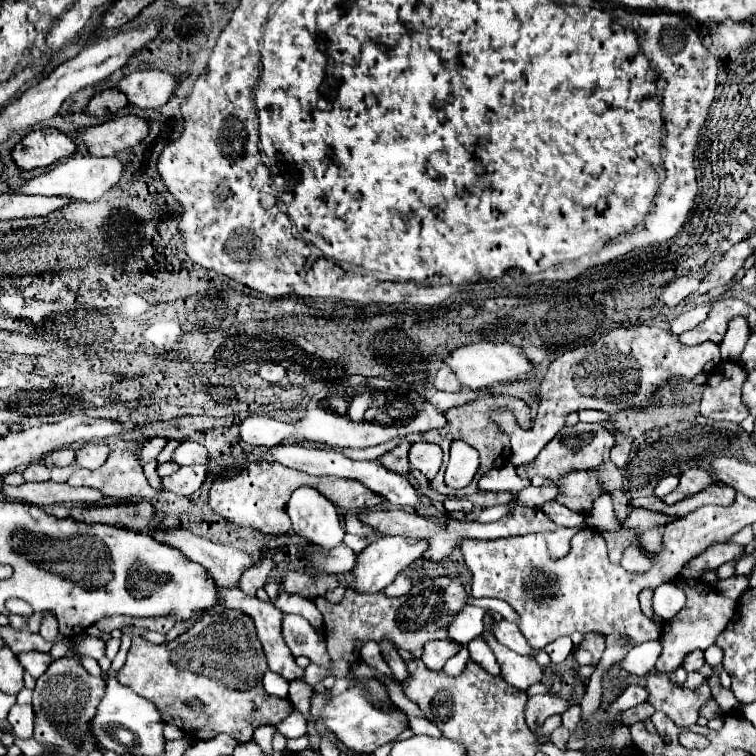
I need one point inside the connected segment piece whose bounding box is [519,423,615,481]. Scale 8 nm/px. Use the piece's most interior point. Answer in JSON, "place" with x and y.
{"place":[582,447]}

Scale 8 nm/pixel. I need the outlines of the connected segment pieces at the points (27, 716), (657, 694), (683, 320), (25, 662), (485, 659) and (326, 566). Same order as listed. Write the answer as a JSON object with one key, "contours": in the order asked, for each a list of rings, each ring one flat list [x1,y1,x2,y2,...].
{"contours":[[[13,705,9,711,11,729,19,739,27,739,33,735,33,709,31,705]],[[649,675,647,677,647,703,659,711,669,713,669,717,677,723,677,727,695,725,699,719,701,707,711,701,709,685,705,683,697,691,687,687,679,687,667,679,667,675]],[[703,303,703,305,697,305,693,311,681,315,679,319,675,319,675,321,671,323,671,331,673,331,675,335,679,335,679,333,683,333,683,331,687,331,687,329,697,327,697,325,707,317,707,311,709,311,711,305,713,305,713,303]],[[29,651,29,653,21,653,19,655,19,661,21,665,25,667,25,671,29,671,35,679,39,679,47,667,51,665,53,657,49,653,39,653,39,651]],[[481,637,473,639,473,641,467,645,467,649,469,649,471,659,473,659,473,661,477,661,477,663,487,671,487,673,491,673,491,675,501,675,499,665,497,665,497,663,493,663,495,655,489,651,489,645,487,645]],[[311,545,309,551,311,551,309,561,315,565,317,571,343,575,343,573,355,569,357,555,347,545,339,545,339,547,333,547,333,549,323,549,323,547]]]}

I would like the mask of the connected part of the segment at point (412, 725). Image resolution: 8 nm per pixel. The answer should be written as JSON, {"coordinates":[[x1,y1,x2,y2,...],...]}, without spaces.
{"coordinates":[[405,715,405,721,409,725,409,729,415,733,415,735,429,735,429,737,441,737,441,731,437,729,437,725,433,725,427,717,419,715]]}

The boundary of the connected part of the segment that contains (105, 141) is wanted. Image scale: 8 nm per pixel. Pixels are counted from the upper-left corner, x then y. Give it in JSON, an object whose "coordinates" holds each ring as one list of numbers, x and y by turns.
{"coordinates":[[125,115,113,117,101,125,83,127,79,131,79,139,87,145,87,151,93,157,111,157,143,141,147,133,149,123,145,119,137,115]]}

